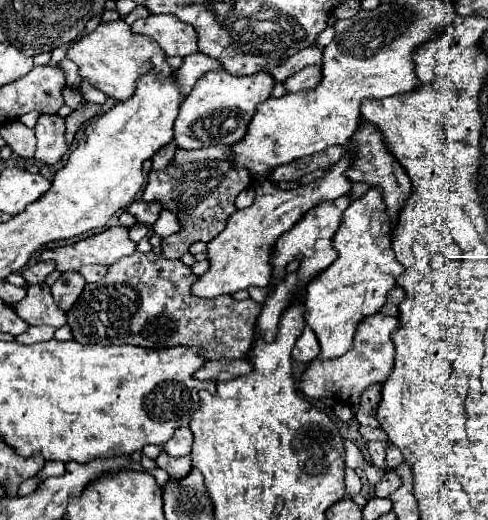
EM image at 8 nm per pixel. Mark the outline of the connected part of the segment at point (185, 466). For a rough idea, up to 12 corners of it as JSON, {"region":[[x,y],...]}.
{"region":[[163,452],[155,462],[173,480],[185,478],[191,458],[171,458]]}

